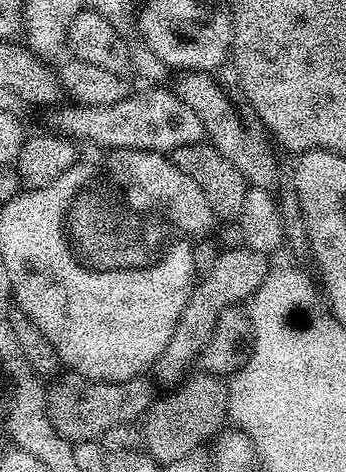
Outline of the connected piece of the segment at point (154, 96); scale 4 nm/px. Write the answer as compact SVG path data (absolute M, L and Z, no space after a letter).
M151 87L148 88L151 89L148 93L132 92L112 105L82 106L78 103L67 103L65 106L64 103L59 103L48 112L52 112L47 117L51 124L48 126L76 138L84 137L85 140L100 145L103 151L144 149L167 155L177 147L200 144L205 137L201 119L197 119L197 115L193 115L193 111L185 107L178 92L171 90L170 93L163 88L167 87Z

